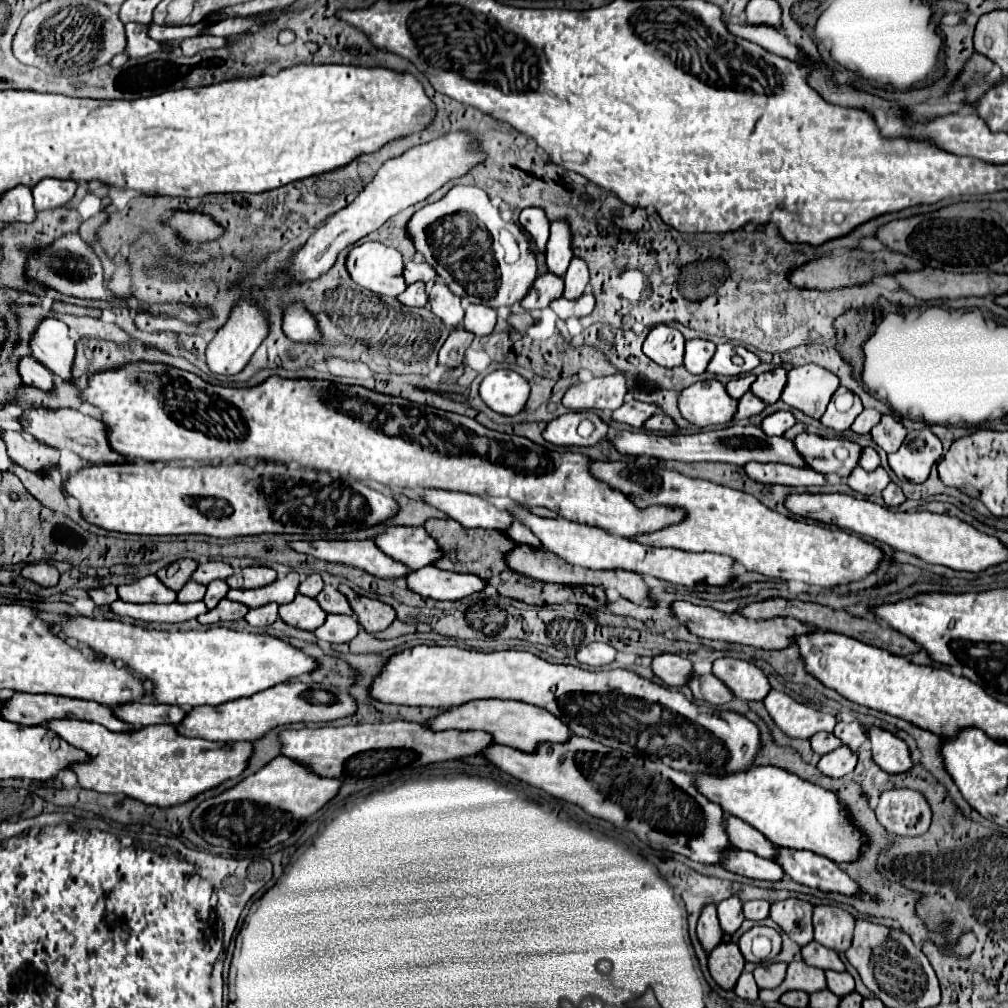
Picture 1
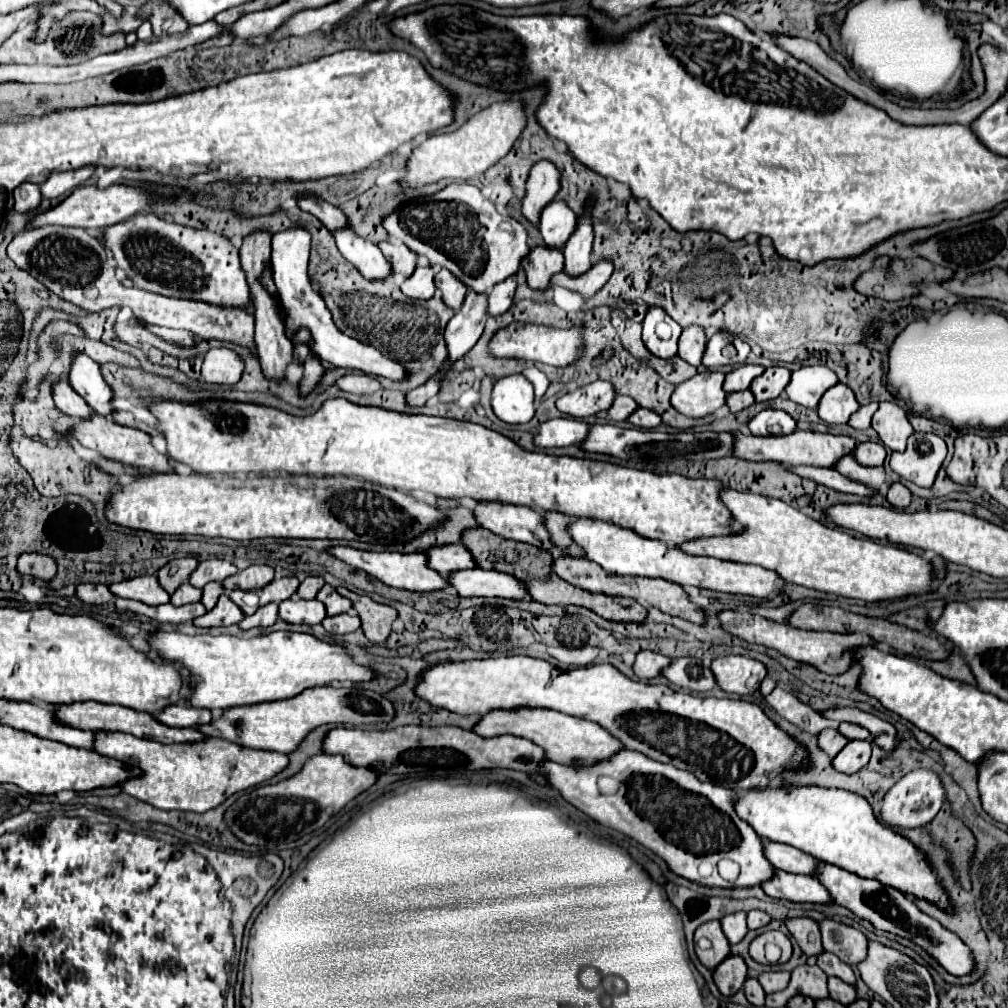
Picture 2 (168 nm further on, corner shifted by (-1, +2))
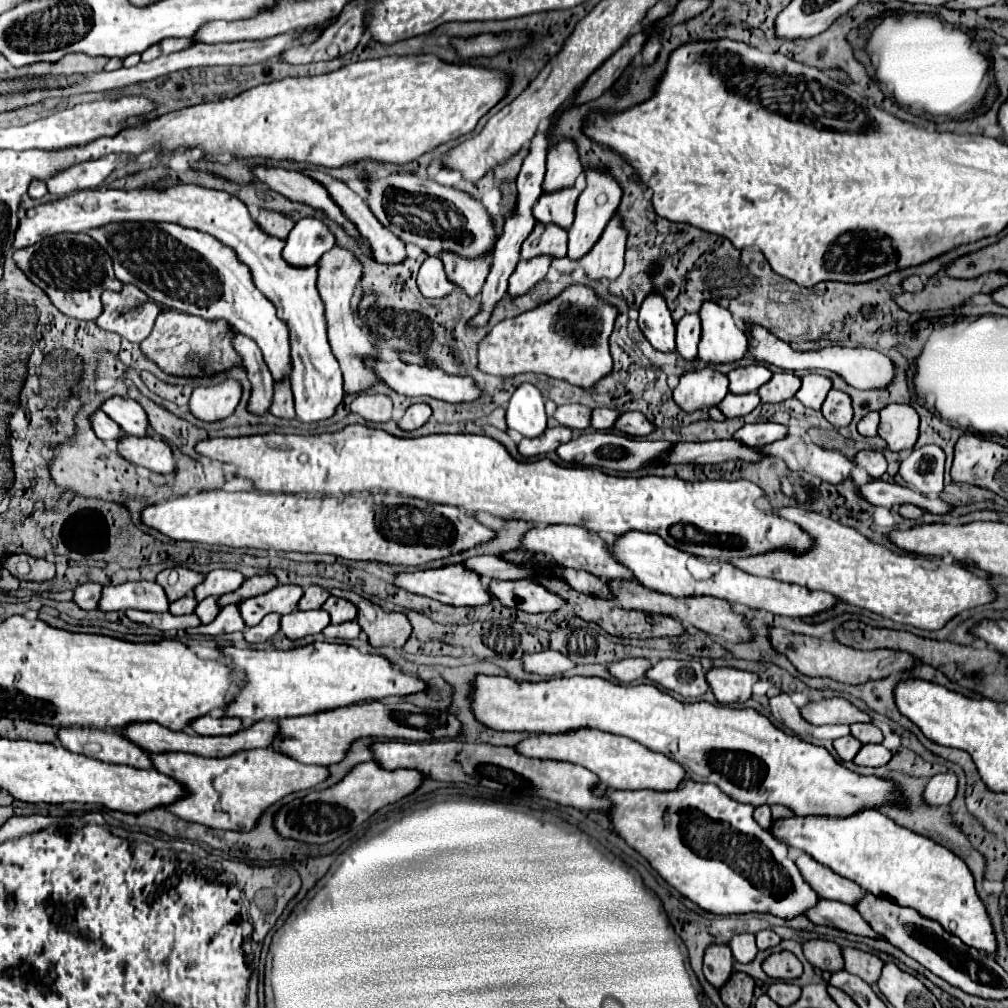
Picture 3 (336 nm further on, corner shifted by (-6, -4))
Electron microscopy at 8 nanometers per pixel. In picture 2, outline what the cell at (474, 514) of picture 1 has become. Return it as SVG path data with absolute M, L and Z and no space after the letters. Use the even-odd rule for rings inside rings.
M478 501L474 509L474 517L480 527L522 543L538 545L540 549L558 553L556 547L550 543L550 535L544 527L542 515L524 505L506 505L496 501Z

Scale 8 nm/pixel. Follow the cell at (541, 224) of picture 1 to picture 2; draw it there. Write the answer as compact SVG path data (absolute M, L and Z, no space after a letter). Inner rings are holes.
M538 161L530 169L528 191L522 201L522 215L532 223L540 225L542 209L554 199L560 189L560 173L550 161Z

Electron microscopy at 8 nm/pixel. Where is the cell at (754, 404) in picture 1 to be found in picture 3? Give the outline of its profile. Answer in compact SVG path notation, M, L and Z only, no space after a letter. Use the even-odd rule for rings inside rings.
M729 393L717 407L725 417L743 417L751 413L759 405L759 395L757 393L745 393L745 395L735 395Z

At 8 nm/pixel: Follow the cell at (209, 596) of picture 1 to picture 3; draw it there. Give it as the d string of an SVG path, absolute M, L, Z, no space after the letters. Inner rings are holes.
M207 597L207 599L203 599L203 601L195 607L193 613L199 617L199 621L201 621L203 625L207 625L207 623L211 623L211 621L217 617L217 613L219 613L217 601L215 601L213 597Z

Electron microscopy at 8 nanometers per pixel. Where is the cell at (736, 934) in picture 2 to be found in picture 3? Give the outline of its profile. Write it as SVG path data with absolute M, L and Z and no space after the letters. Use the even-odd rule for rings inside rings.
M743 933L743 935L735 935L735 939L731 939L731 951L733 957L739 963L751 963L757 955L757 947L755 947L755 935L751 933Z

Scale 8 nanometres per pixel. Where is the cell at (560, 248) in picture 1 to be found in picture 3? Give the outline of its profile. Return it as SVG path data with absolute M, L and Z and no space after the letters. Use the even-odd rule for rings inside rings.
M575 187L543 193L539 197L539 203L533 207L533 215L539 223L555 223L563 229L569 229L573 223L577 197L579 197L579 191Z

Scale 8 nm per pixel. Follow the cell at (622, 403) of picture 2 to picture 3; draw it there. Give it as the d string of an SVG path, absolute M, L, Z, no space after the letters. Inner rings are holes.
M593 409L591 411L591 429L597 429L597 431L611 429L617 417L619 417L619 413L613 409Z

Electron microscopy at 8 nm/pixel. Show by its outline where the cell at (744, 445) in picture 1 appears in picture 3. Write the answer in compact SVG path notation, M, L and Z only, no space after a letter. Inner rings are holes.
M589 431L579 437L573 437L569 443L559 445L555 453L565 463L579 463L579 465L603 467L603 469L613 469L613 471L635 471L635 469L653 465L667 449L671 449L671 443L667 441L635 441L623 435L615 435L615 433Z

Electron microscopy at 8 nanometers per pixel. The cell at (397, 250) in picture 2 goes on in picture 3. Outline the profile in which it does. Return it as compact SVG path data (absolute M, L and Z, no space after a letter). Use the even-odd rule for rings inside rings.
M305 169L305 171L301 171L301 173L303 173L303 175L309 175L309 177L315 179L315 181L319 181L319 183L327 189L327 193L329 193L331 199L335 201L335 205L339 205L339 209L343 211L343 215L357 227L357 231L363 235L363 239L369 241L371 253L373 253L373 257L375 257L379 263L399 263L399 261L405 259L405 245L403 245L403 241L401 241L397 235L393 235L387 227L383 227L383 225L379 223L379 219L371 213L371 209L367 207L367 203L365 203L353 189L349 189L343 181L337 181L337 179L333 179L331 175L321 173L321 171L309 171L309 169Z

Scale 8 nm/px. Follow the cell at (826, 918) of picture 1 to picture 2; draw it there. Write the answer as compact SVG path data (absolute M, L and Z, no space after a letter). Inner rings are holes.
M832 919L820 921L820 933L824 949L838 955L844 963L856 965L866 957L866 935L846 923Z

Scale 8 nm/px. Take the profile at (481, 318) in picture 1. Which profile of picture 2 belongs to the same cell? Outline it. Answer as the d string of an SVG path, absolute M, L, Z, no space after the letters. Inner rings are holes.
M516 275L510 277L510 281L502 281L494 285L494 289L488 293L488 315L498 317L506 313L512 305L514 291L516 291Z

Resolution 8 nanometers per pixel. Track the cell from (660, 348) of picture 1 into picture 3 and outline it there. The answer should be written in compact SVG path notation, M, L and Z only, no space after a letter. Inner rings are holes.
M653 291L639 307L639 327L647 341L659 351L675 349L675 323L665 297Z

